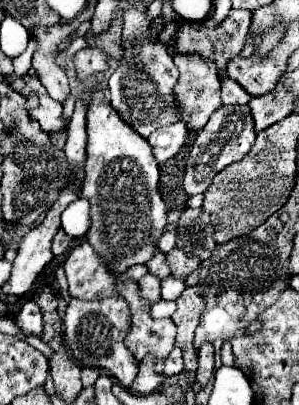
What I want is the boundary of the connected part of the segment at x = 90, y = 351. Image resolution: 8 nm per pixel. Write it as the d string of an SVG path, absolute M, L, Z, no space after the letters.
M107 297L99 301L81 301L71 299L71 305L65 311L65 343L71 351L71 357L81 367L95 367L103 373L113 375L123 387L129 387L137 377L137 365L125 347L123 339L129 329L129 307L119 297Z

